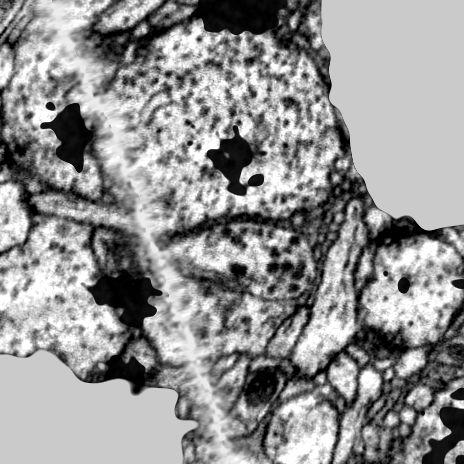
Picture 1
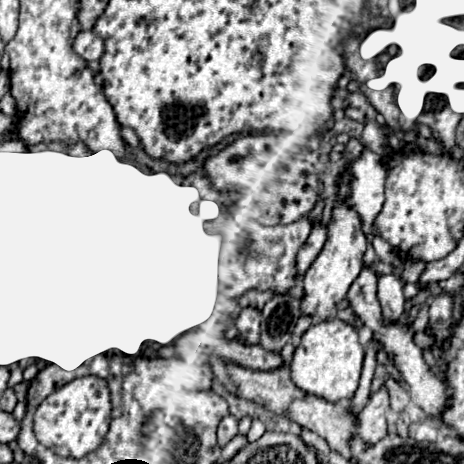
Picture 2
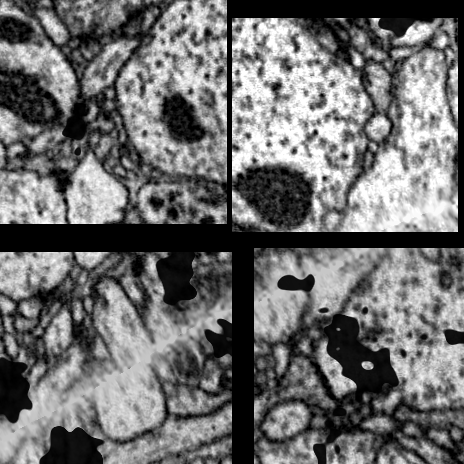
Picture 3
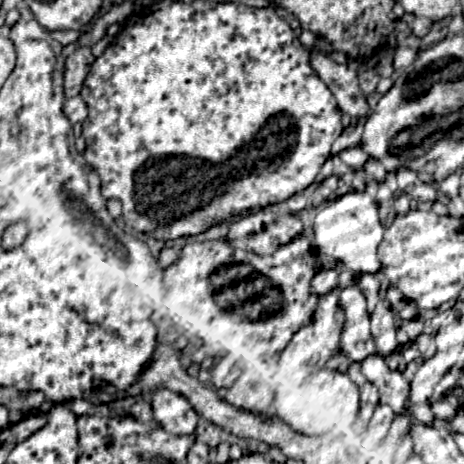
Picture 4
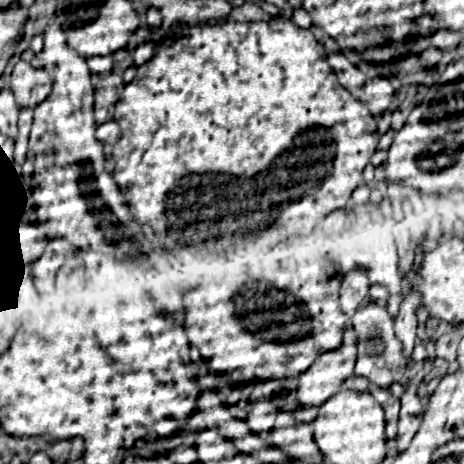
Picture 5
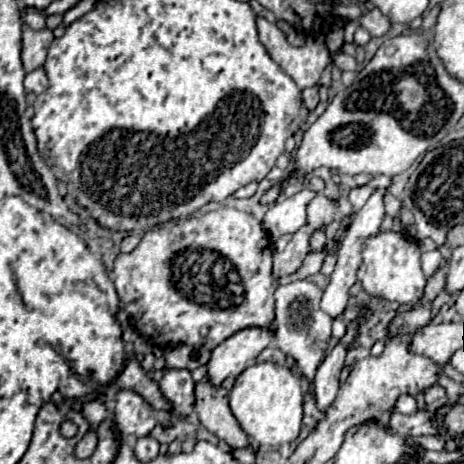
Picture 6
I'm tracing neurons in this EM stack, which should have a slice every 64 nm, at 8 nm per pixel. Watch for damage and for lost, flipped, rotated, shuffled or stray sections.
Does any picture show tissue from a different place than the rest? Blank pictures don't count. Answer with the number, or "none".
none

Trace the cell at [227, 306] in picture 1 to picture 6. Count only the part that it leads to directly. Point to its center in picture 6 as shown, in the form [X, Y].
[195, 284]

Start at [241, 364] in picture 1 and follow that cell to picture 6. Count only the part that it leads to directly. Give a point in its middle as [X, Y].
[177, 385]

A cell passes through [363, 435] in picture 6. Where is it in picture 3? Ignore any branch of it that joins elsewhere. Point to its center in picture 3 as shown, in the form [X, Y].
[31, 457]

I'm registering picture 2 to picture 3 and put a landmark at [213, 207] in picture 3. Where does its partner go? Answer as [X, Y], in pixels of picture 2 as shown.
[250, 163]

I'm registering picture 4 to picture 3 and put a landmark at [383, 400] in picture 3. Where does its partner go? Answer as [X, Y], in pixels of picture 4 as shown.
[75, 379]

